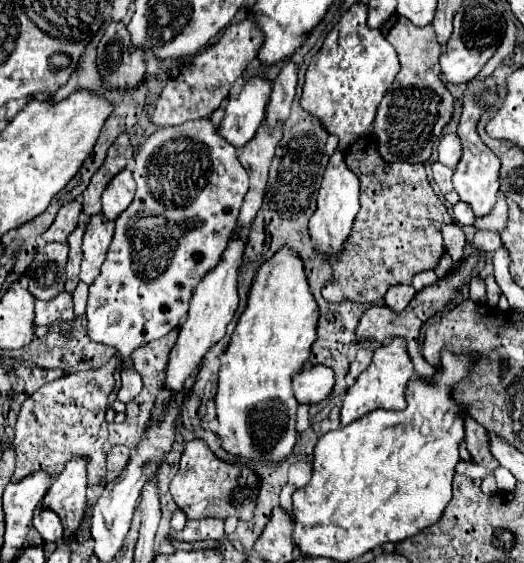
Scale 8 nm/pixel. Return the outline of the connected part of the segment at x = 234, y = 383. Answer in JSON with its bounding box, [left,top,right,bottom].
[215,248,335,466]

